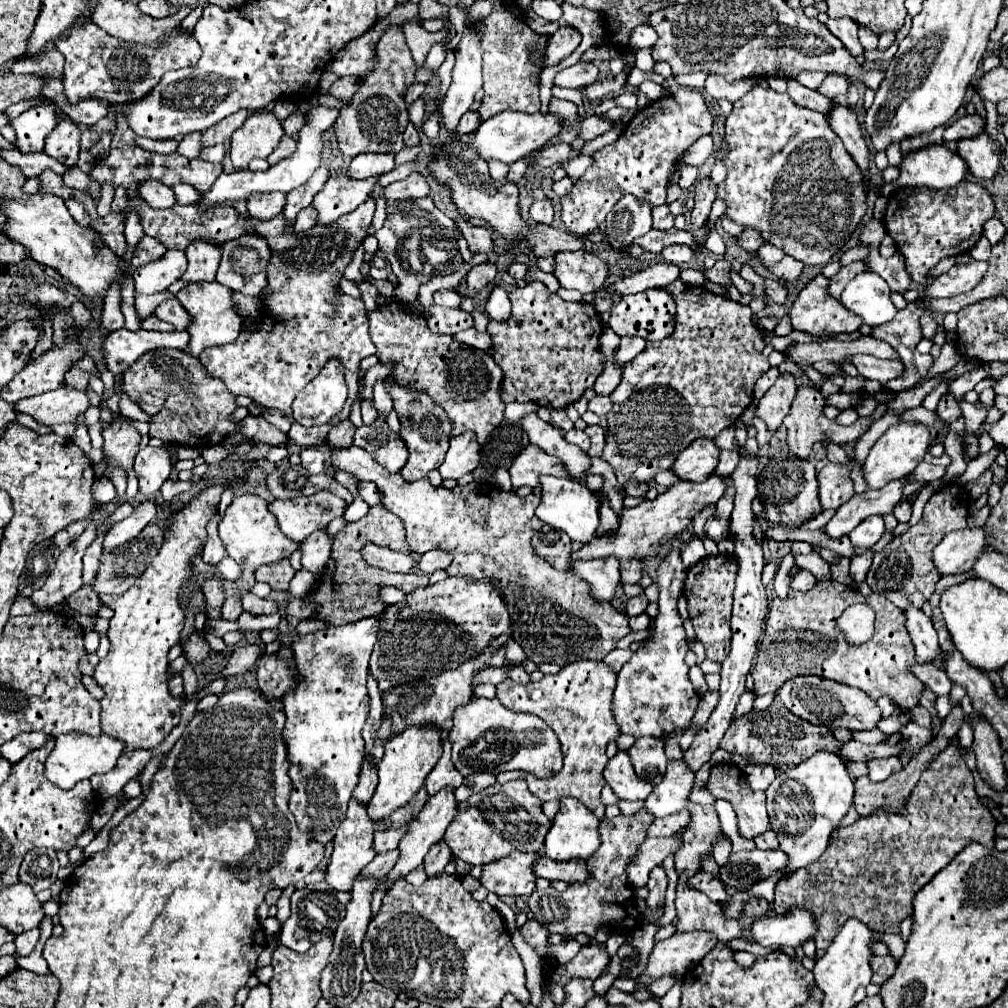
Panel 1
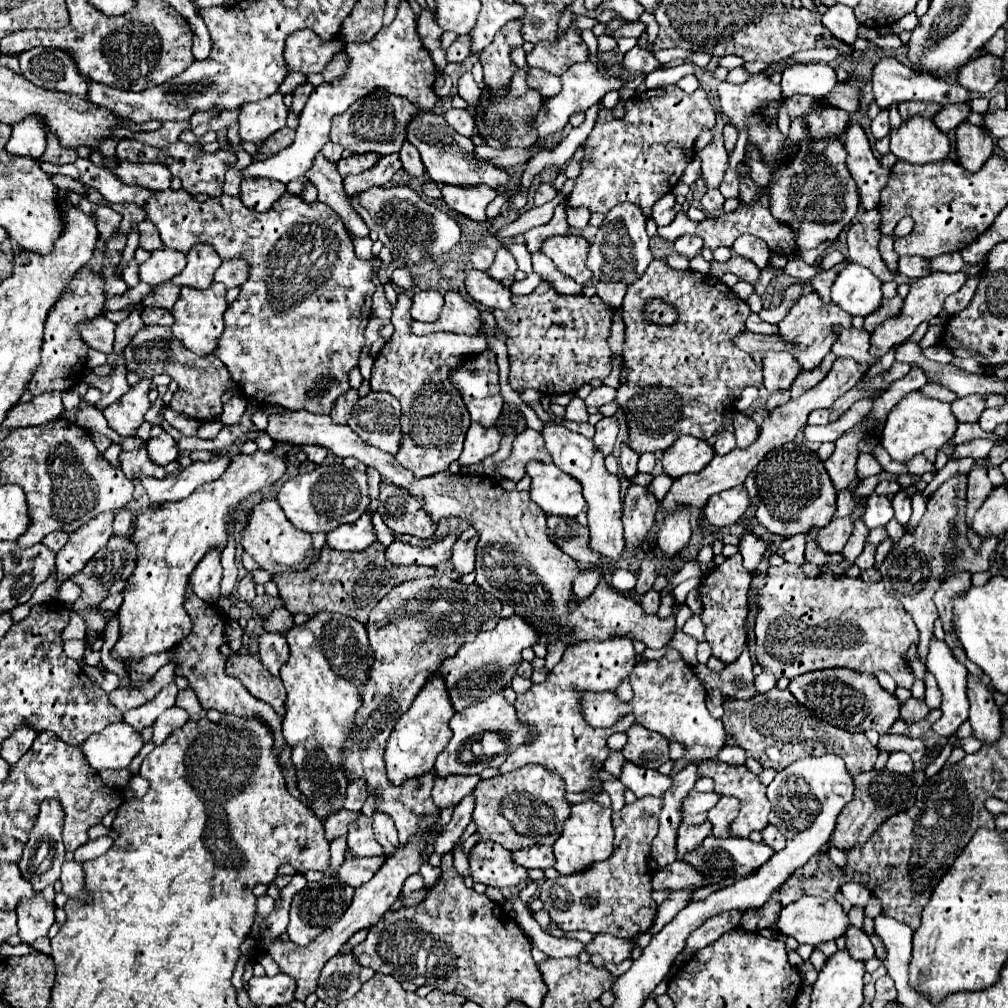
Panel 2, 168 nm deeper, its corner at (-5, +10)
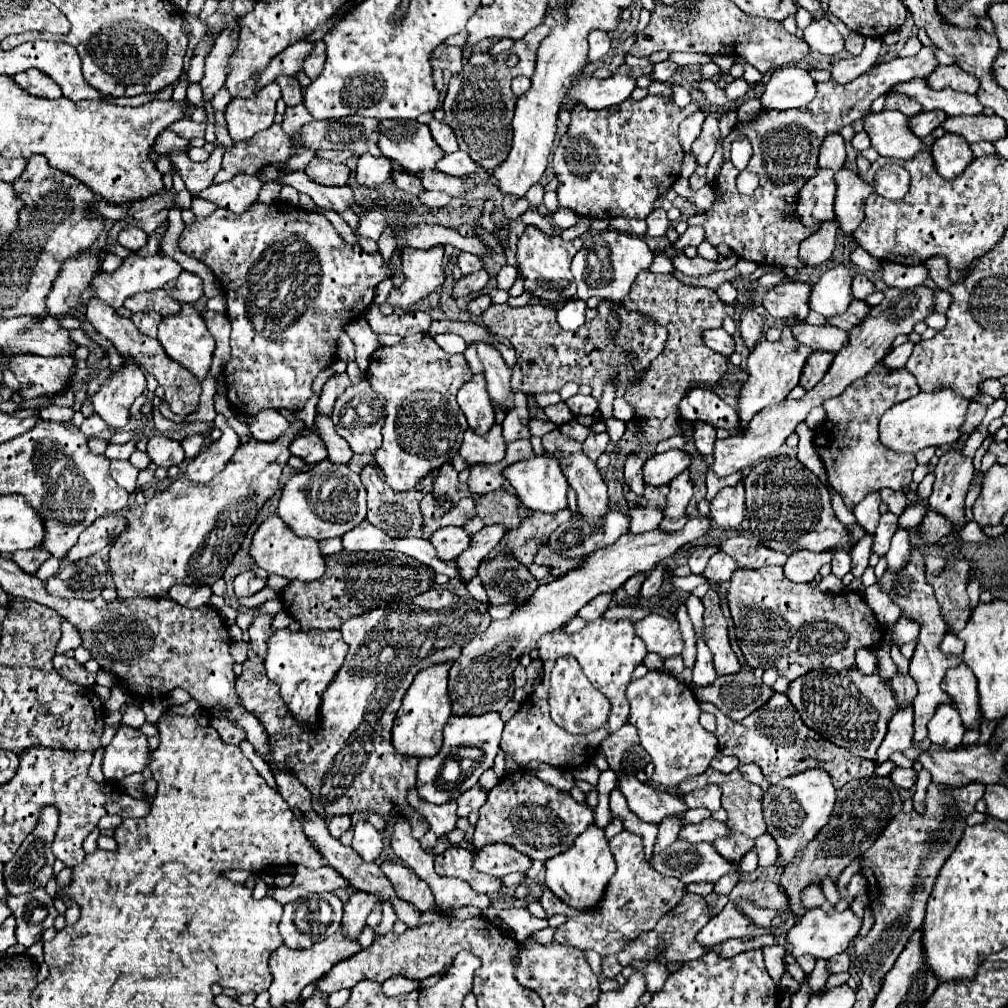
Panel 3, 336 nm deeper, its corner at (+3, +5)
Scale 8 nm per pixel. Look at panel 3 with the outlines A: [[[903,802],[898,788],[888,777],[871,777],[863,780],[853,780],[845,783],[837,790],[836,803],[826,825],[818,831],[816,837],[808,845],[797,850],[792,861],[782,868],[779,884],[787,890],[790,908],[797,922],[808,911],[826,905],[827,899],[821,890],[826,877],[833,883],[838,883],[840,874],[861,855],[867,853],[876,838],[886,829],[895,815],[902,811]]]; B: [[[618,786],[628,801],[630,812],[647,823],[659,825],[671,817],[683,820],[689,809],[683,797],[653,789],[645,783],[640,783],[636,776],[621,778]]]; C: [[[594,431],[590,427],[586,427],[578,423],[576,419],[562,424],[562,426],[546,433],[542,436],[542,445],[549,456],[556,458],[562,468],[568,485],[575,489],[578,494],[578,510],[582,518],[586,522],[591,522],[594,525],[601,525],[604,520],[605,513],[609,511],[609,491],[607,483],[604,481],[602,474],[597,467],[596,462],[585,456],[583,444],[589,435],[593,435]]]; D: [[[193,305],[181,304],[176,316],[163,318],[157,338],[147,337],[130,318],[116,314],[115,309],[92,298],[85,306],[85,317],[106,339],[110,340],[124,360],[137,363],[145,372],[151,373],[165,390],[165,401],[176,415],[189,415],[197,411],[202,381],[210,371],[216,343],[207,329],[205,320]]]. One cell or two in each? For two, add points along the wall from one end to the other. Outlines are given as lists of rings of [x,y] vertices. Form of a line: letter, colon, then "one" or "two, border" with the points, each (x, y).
A: two, border (819, 887), (815, 884), (810, 884), (802, 892), (802, 903), (807, 908)
B: one
C: two, border (559, 427), (564, 434), (578, 440), (582, 444)
D: two, border (157, 337), (157, 341), (163, 350), (200, 383)

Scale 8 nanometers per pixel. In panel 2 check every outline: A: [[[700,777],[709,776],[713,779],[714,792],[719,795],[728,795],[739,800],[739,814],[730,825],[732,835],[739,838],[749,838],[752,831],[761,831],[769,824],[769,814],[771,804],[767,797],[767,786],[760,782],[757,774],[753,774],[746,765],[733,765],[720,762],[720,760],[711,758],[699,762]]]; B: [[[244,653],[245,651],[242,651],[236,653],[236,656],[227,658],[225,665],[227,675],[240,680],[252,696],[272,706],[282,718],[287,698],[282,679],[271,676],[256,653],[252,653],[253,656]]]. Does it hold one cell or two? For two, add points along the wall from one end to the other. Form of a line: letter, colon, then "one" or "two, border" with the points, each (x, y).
A: one
B: one

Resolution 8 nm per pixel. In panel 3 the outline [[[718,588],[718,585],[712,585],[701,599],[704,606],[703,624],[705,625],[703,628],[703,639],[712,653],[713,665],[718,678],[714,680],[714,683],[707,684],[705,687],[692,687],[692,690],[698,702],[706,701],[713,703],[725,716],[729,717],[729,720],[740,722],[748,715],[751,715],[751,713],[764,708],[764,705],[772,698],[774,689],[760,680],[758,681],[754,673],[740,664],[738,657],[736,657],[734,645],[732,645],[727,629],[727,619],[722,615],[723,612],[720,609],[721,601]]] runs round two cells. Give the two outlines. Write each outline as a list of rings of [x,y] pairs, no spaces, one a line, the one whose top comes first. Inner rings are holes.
[[[712,585],[701,601],[704,606],[703,639],[710,648],[713,665],[719,677],[739,673],[745,669],[745,666],[740,664],[735,655],[734,645],[727,629],[727,619],[720,609],[718,588],[718,585]]]
[[[750,669],[739,673],[719,676],[705,687],[692,687],[698,702],[713,703],[729,720],[743,721],[772,698],[774,689],[755,678]]]

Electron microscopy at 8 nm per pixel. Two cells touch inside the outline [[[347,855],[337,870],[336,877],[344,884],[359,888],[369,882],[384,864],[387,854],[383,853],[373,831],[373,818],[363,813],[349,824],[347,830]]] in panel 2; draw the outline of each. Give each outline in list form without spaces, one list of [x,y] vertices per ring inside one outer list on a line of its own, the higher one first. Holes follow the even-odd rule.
[[[363,813],[357,814],[357,820],[349,824],[347,836],[347,855],[353,859],[383,853],[381,844],[375,838],[373,818]]]
[[[382,853],[379,856],[369,856],[360,858],[351,858],[346,855],[344,863],[337,870],[336,877],[344,884],[359,888],[365,882],[369,882],[374,874],[382,867],[386,860],[387,854]]]

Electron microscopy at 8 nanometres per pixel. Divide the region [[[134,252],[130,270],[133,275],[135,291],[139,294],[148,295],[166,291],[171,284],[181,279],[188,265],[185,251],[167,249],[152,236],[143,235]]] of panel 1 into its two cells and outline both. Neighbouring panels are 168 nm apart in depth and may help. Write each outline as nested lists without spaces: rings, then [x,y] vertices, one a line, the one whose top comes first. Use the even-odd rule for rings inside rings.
[[[143,235],[134,252],[130,270],[139,268],[139,266],[146,265],[151,261],[159,260],[159,258],[162,258],[163,254],[167,252],[167,248],[156,238]]]
[[[167,249],[159,260],[154,260],[139,268],[132,269],[134,287],[136,293],[139,294],[156,294],[166,291],[167,288],[175,281],[181,279],[188,265],[185,251],[176,249]]]

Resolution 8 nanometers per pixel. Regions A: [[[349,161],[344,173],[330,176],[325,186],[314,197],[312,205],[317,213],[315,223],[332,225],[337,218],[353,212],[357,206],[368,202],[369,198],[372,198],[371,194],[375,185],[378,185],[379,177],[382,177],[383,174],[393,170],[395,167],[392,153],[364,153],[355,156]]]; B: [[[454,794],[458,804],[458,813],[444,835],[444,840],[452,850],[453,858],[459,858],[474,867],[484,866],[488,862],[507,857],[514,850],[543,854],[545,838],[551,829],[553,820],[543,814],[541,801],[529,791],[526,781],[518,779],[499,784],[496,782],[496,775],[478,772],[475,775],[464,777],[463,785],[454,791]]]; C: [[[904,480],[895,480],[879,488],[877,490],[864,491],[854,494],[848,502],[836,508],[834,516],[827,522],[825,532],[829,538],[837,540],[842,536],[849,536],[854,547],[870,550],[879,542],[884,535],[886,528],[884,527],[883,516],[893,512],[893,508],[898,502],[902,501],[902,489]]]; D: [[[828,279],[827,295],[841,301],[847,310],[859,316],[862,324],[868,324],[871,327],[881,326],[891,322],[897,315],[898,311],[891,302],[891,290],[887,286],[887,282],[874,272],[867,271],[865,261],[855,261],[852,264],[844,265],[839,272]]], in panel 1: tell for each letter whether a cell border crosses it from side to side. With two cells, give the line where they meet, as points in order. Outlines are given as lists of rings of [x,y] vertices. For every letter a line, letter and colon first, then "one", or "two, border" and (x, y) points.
A: two, border (344, 174), (353, 179), (362, 179), (374, 175), (378, 177)
B: two, border (496, 783), (472, 793), (458, 805)
C: two, border (882, 516), (874, 514), (866, 517), (848, 535)
D: two, border (866, 271), (857, 273), (844, 286), (838, 299)

